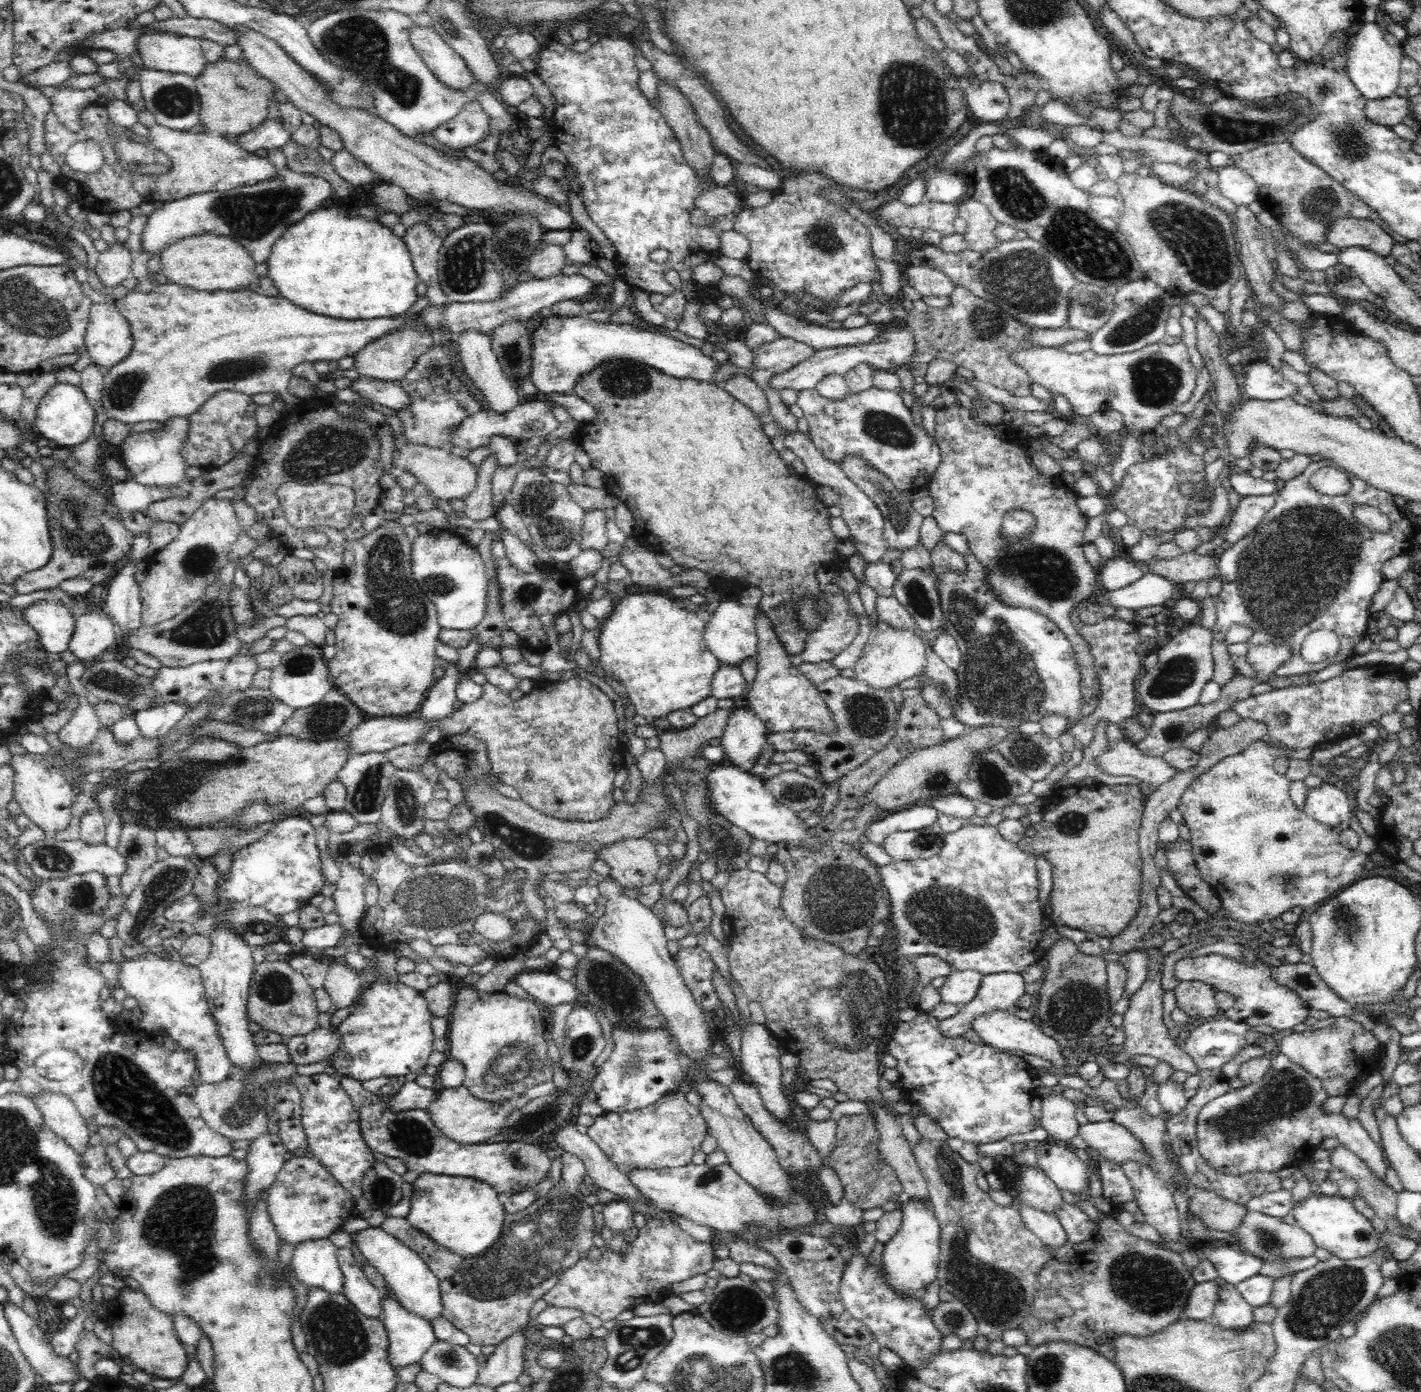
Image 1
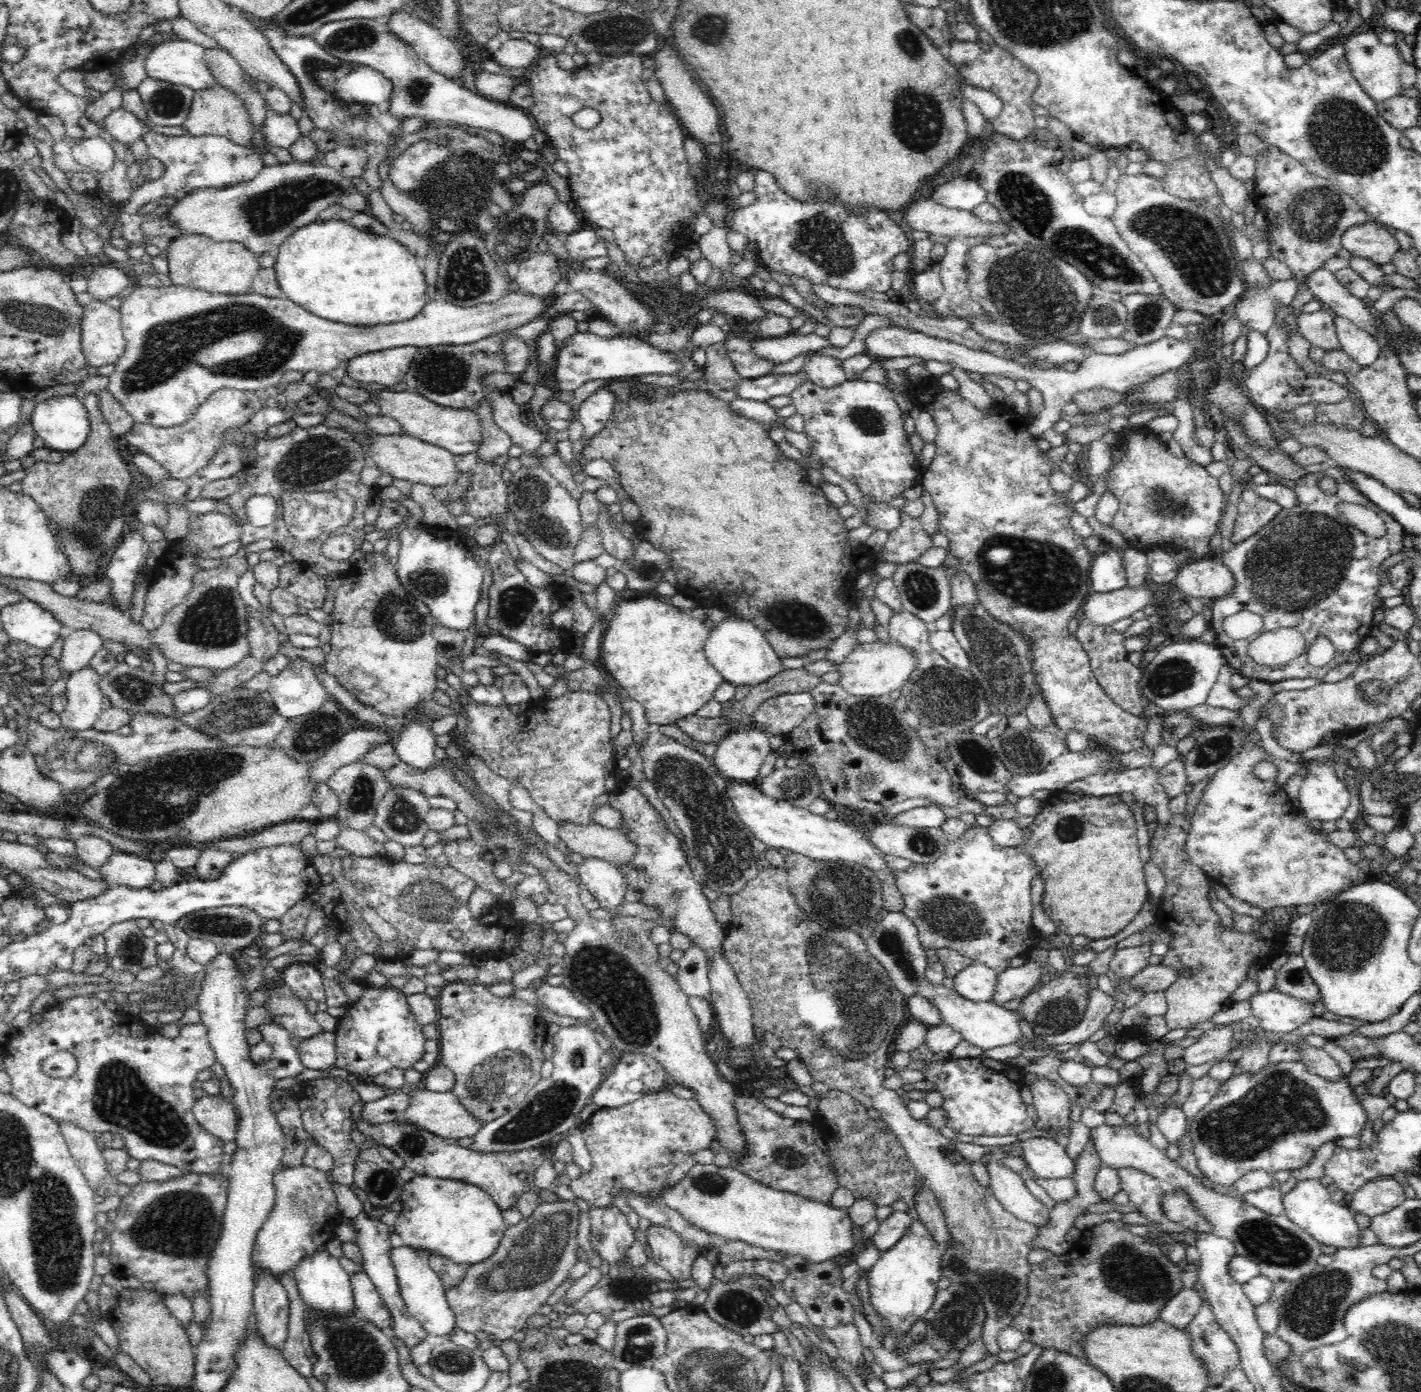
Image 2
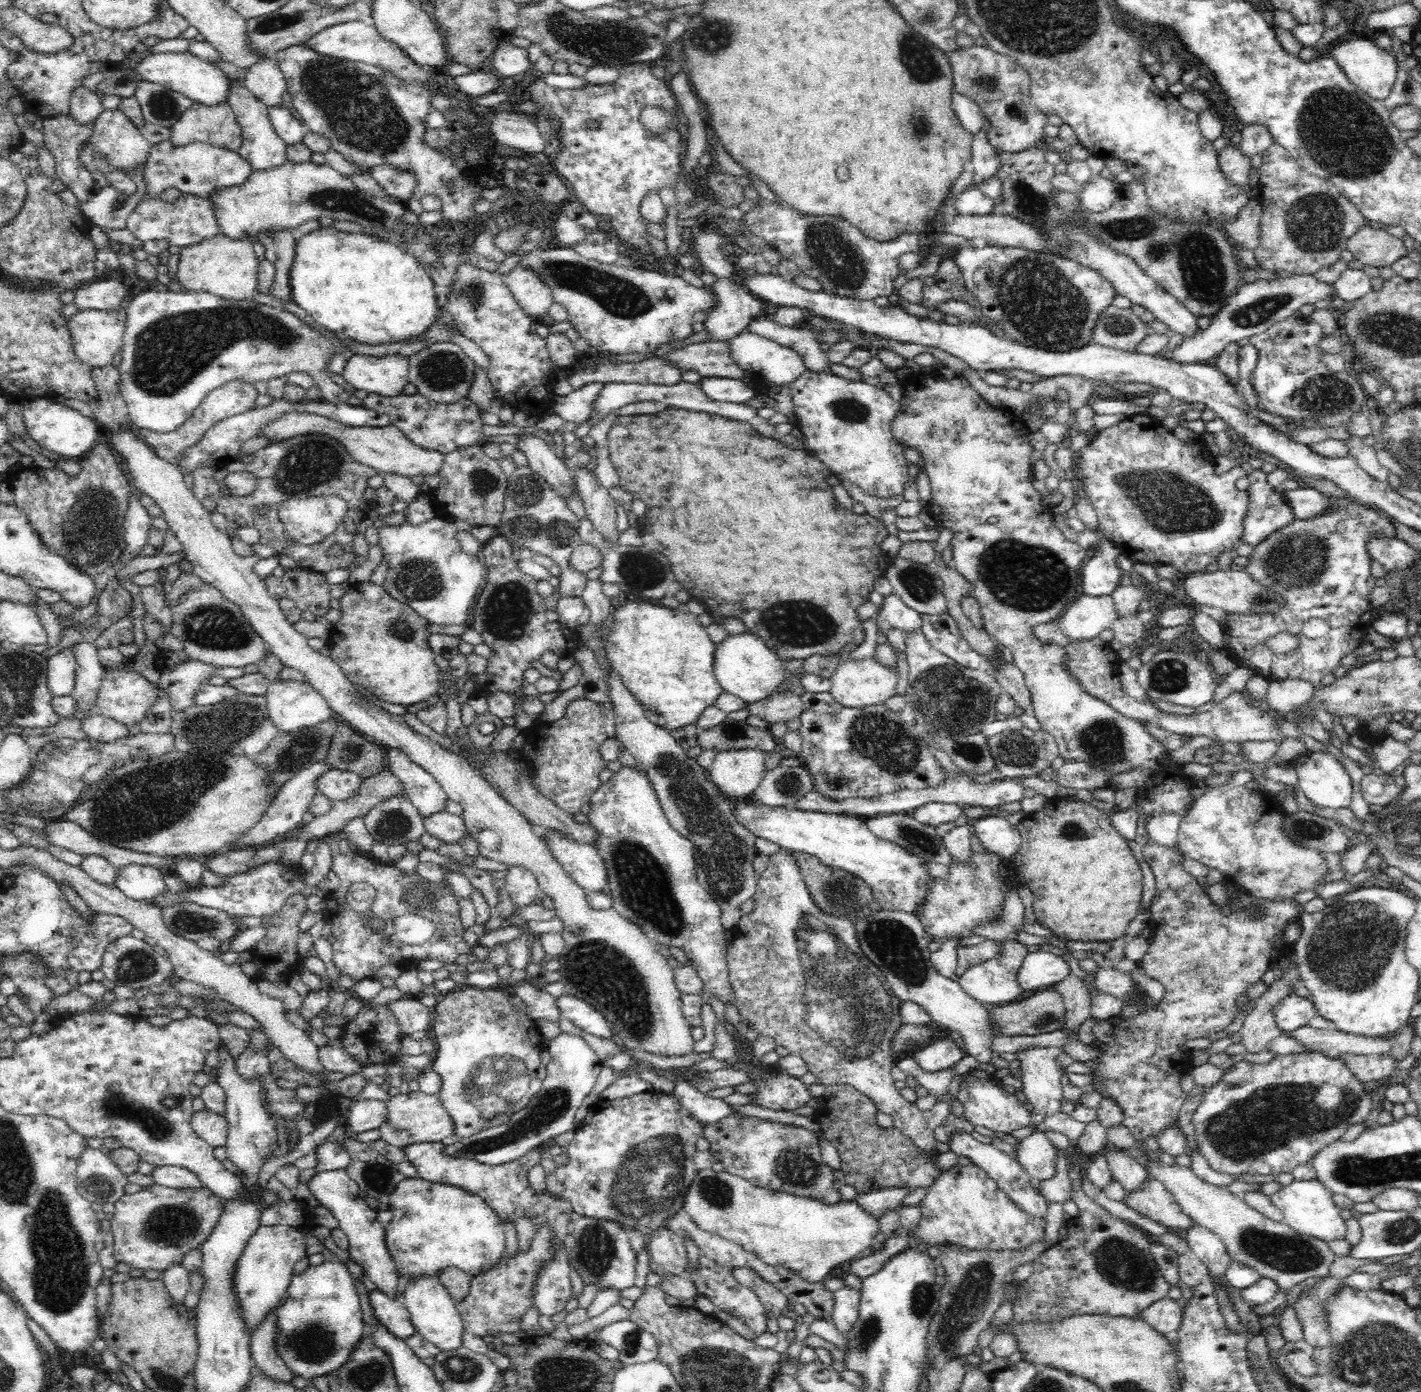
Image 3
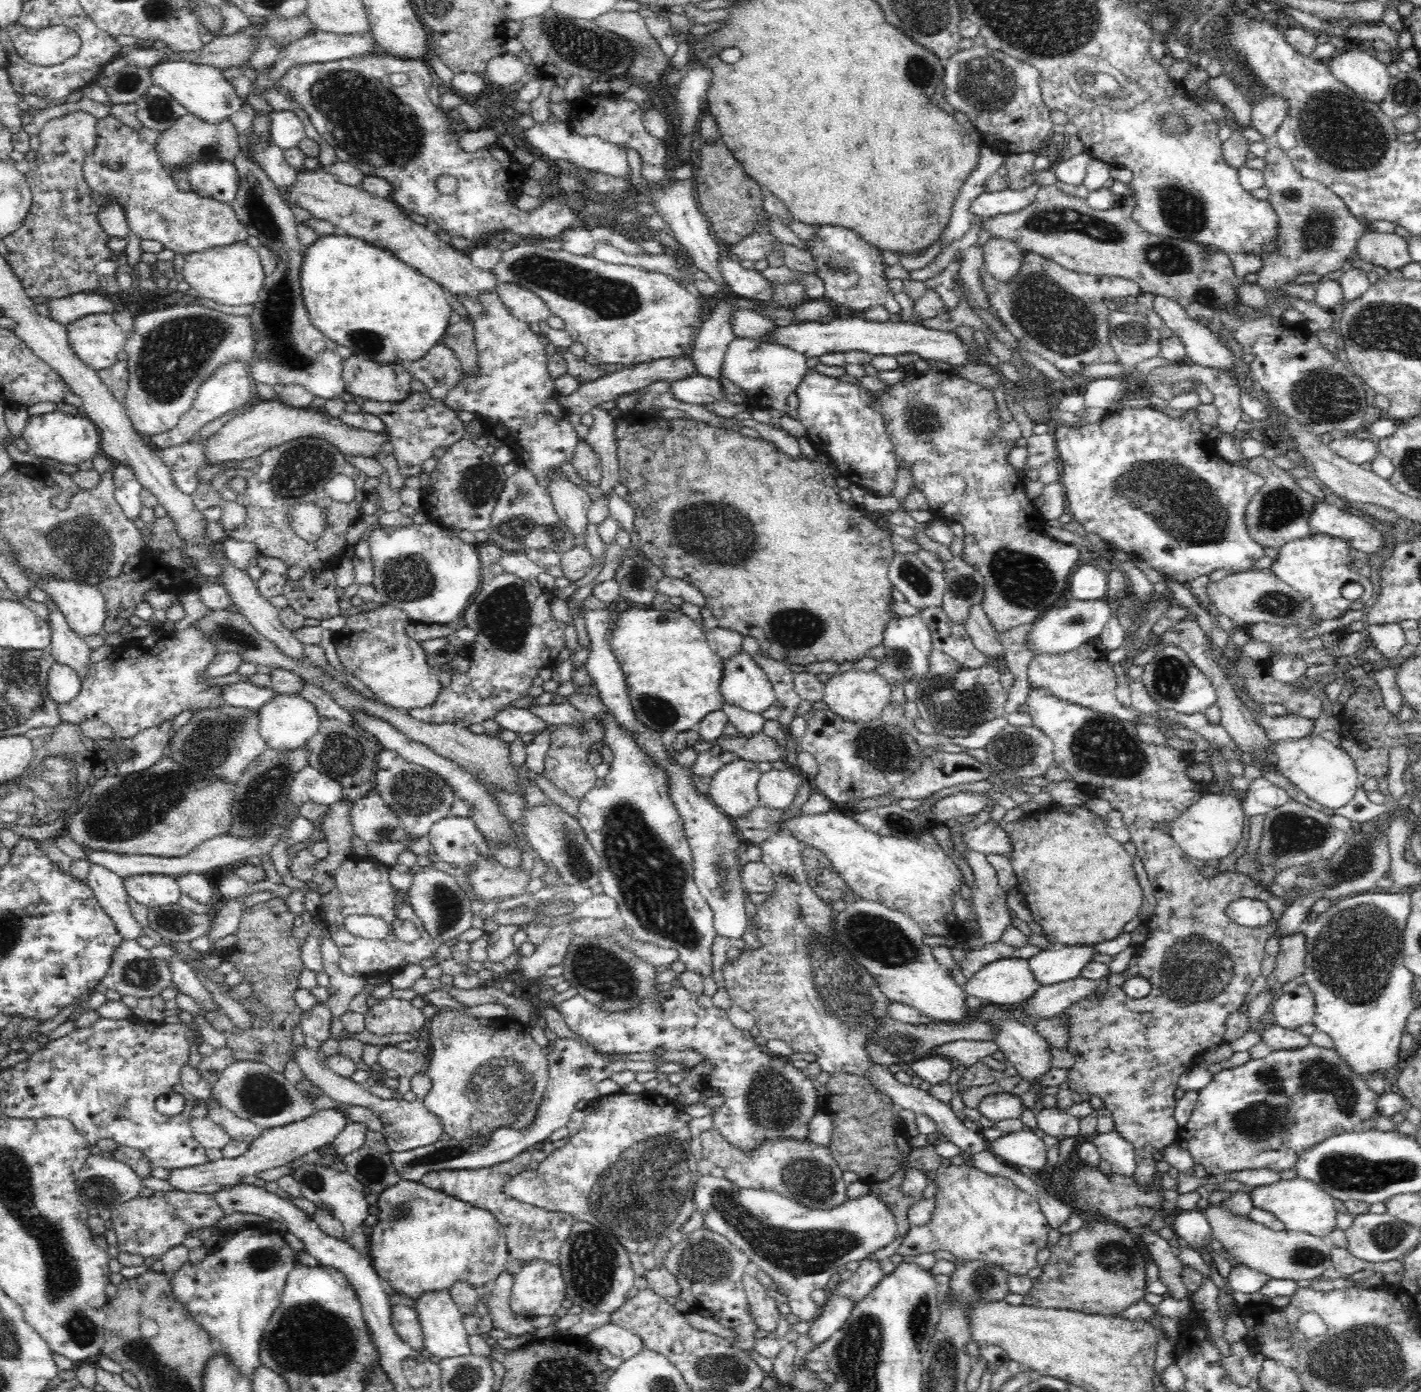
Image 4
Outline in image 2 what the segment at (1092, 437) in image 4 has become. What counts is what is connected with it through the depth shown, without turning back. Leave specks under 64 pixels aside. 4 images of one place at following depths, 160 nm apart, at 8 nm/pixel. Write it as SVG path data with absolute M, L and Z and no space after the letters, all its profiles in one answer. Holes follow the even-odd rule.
M1138 430L1124 436L1126 450L1122 464L1114 466L1108 478L1108 488L1114 490L1112 496L1117 500L1117 512L1111 526L1126 538L1132 547L1148 552L1152 546L1180 546L1190 548L1192 556L1202 560L1209 554L1210 538L1214 535L1223 516L1224 493L1207 468L1186 456L1176 458L1166 450L1166 444L1158 440L1152 430Z

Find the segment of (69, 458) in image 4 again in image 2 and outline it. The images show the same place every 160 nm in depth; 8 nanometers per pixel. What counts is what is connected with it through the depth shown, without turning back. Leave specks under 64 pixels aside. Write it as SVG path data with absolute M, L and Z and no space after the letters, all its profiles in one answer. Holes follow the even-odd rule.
M54 396L40 402L34 408L31 422L35 434L44 441L44 446L58 452L75 453L84 444L91 432L91 423L88 412L81 400L72 396Z

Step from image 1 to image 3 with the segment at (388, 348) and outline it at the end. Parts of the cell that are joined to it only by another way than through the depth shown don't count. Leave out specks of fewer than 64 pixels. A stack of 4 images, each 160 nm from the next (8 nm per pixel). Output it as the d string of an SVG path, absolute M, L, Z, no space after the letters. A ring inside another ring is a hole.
M402 354L353 355L343 376L356 390L392 397L402 394L408 384L408 371L409 357Z

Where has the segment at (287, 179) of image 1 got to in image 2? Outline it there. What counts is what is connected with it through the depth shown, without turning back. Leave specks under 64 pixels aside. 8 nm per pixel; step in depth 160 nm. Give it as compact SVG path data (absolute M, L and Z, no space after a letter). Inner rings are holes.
M293 161L292 163L278 163L265 166L257 176L249 182L242 182L222 189L199 189L192 191L184 198L177 199L176 203L164 209L164 214L170 215L175 226L183 231L184 235L204 234L214 242L239 242L251 250L257 257L270 252L274 246L280 246L295 230L316 221L322 210L330 204L342 204L352 212L368 212L370 206L364 202L364 196L352 184L350 179L342 176L340 171L326 166L310 165L309 162Z

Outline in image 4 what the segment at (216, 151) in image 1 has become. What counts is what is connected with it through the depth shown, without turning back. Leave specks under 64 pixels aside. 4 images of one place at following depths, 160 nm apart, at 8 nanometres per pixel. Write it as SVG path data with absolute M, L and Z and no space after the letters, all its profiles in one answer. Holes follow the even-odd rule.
M234 160L195 162L188 165L187 169L168 171L172 178L188 178L191 189L196 194L229 204L236 196L240 183Z

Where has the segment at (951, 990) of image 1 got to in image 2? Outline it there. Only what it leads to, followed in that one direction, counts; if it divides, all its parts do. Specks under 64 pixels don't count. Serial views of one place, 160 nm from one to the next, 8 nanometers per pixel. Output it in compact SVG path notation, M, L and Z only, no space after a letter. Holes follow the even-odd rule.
M983 963L972 964L953 978L954 991L972 1002L992 1002L996 994L998 973Z

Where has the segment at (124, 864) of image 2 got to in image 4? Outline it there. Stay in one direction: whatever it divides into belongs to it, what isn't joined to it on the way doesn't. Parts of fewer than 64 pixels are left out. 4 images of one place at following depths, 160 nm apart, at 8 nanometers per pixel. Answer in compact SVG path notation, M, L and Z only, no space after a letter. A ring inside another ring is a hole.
M162 874L128 877L124 885L127 895L148 909L178 903L182 894L177 878Z

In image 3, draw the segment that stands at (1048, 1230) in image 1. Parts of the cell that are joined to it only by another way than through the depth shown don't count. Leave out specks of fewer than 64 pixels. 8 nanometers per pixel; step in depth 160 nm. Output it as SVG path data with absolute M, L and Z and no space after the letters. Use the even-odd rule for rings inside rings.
M949 1127L950 1140L948 1145L950 1151L955 1152L957 1156L966 1156L971 1159L971 1162L979 1166L986 1174L996 1182L1000 1190L1003 1190L1012 1202L1016 1203L1024 1212L1035 1215L1036 1218L1045 1218L1050 1201L1032 1184L1030 1183L1031 1176L1028 1171L1013 1158L1012 1155L1004 1153L998 1148L990 1144L982 1144L965 1131L958 1129L958 1132L953 1132Z

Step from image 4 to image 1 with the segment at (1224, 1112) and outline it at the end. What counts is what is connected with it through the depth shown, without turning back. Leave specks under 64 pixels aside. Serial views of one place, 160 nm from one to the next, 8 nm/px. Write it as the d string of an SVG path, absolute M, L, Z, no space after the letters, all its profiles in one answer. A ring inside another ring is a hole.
M1281 1052L1270 1059L1271 1066L1264 1078L1239 1089L1231 1088L1226 1094L1208 1101L1199 1110L1196 1126L1197 1150L1200 1151L1200 1156L1204 1157L1205 1164L1208 1164L1214 1173L1226 1173L1234 1177L1247 1172L1276 1172L1281 1168L1298 1166L1306 1162L1314 1151L1321 1148L1320 1136L1330 1136L1333 1142L1343 1145L1359 1156L1379 1180L1384 1180L1386 1168L1388 1168L1385 1152L1370 1138L1360 1121L1346 1119L1341 1110L1338 1114L1325 1114L1322 1105L1328 1096L1321 1080L1312 1076L1304 1067L1292 1062Z

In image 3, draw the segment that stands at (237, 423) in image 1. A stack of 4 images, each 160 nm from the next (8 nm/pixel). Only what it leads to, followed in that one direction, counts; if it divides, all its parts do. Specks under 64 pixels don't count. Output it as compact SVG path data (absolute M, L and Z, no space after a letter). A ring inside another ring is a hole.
M228 382L223 386L217 387L215 390L209 392L208 396L200 406L194 410L194 413L188 420L184 422L177 430L173 432L154 433L147 429L138 430L141 440L156 452L164 461L171 463L180 469L181 462L177 462L176 458L182 457L183 453L195 446L213 426L218 422L226 420L226 418L234 417L236 414L243 414L254 407L258 392L253 385L240 382Z

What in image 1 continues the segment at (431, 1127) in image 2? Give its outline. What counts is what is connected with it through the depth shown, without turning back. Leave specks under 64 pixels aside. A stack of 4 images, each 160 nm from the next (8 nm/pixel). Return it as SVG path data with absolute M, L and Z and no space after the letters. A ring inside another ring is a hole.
M462 1085L457 1088L439 1089L436 1098L428 1104L425 1112L432 1119L434 1126L447 1138L462 1144L477 1144L496 1136L504 1128L504 1122L514 1108L515 1105L508 1101L496 1104L494 1101L477 1099Z

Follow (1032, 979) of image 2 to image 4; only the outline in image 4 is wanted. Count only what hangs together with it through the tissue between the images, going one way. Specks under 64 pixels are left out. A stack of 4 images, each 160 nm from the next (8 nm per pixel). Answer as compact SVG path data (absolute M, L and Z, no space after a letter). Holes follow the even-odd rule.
M1090 945L1059 946L1042 949L1027 961L1035 979L1048 985L1078 978L1095 953Z

